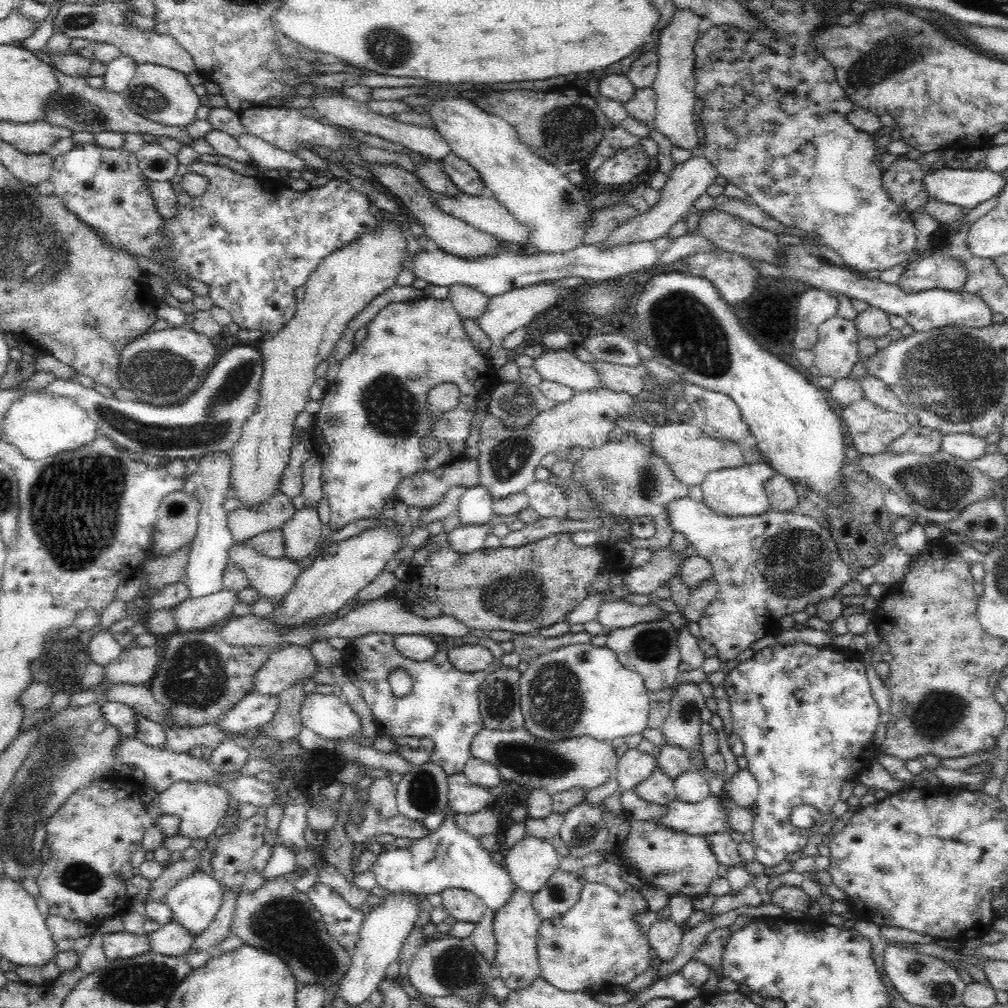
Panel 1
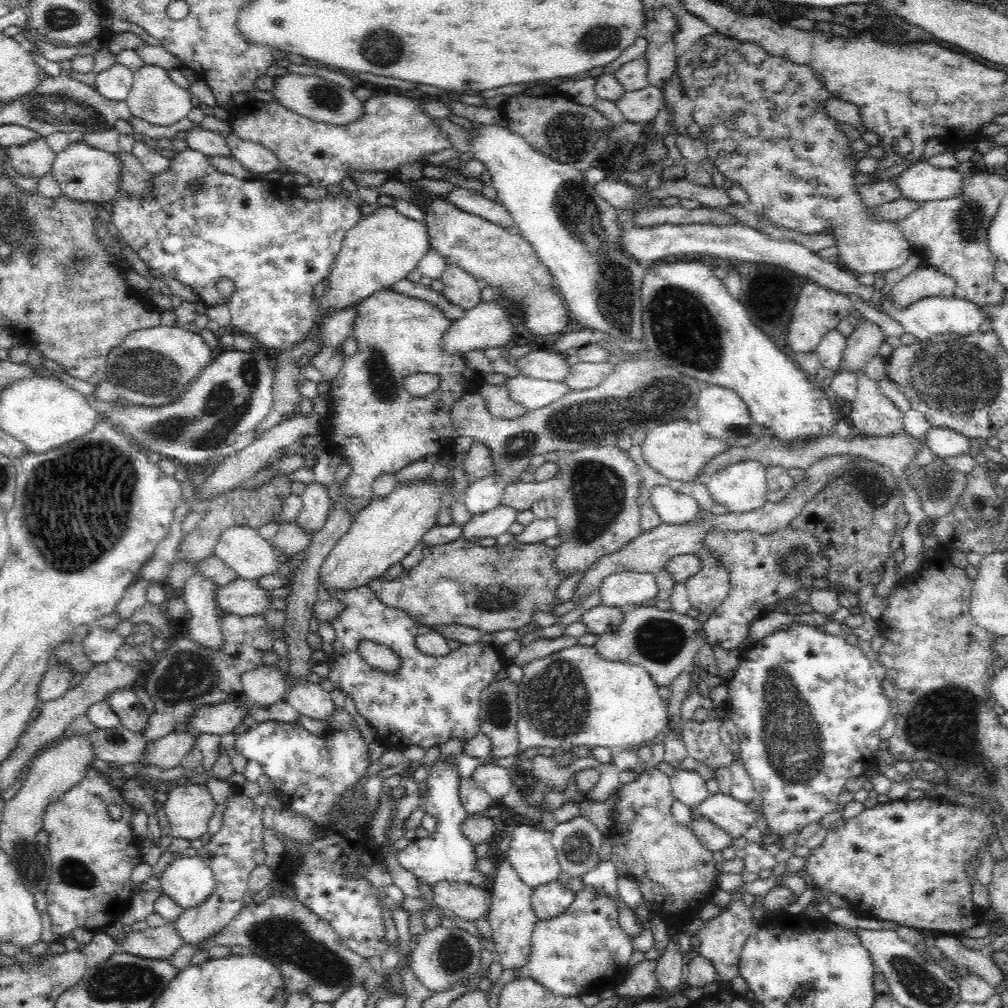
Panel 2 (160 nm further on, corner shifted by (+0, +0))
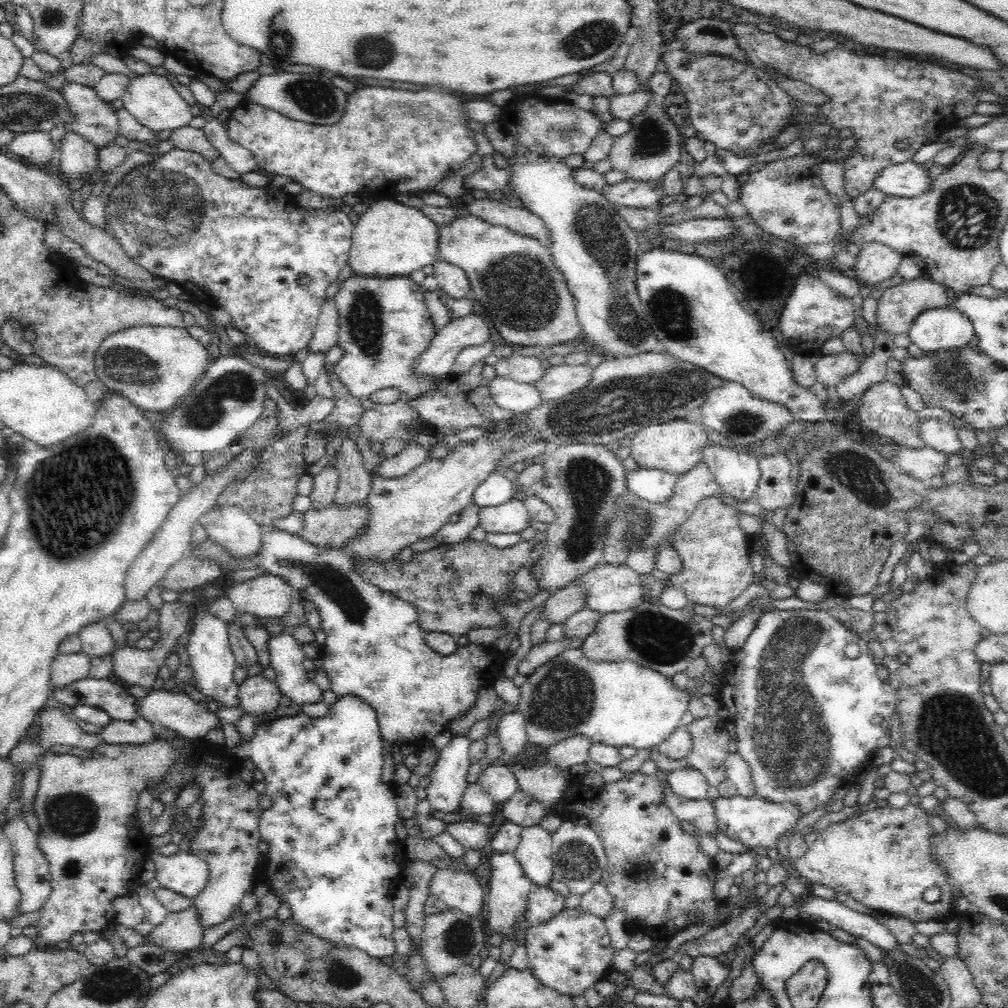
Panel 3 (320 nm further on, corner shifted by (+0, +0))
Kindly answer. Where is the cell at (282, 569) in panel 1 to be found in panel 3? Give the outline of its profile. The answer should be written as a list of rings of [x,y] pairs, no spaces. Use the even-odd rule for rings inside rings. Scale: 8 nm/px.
[[[239,505],[212,506],[199,518],[207,536],[232,556],[252,556],[260,548],[263,528]]]

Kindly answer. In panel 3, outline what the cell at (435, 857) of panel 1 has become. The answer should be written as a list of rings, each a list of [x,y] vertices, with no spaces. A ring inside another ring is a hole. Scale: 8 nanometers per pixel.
[[[468,733],[452,736],[450,742],[438,751],[439,759],[434,770],[429,774],[430,784],[427,786],[427,799],[433,810],[440,812],[461,811],[461,800],[466,786],[466,772],[469,768],[469,750],[474,741],[470,740]]]

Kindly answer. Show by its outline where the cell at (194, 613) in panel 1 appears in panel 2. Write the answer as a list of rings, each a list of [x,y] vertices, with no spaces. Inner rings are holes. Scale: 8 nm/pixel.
[[[240,579],[217,588],[215,602],[225,614],[237,616],[264,615],[272,610],[271,590],[261,588],[257,580]]]

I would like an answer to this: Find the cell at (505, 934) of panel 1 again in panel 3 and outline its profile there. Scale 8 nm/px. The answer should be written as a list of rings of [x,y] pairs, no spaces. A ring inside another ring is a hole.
[[[494,852],[489,861],[492,876],[488,882],[488,901],[484,906],[482,917],[492,930],[510,936],[512,935],[512,924],[518,920],[524,920],[524,908],[526,908],[528,896],[535,886],[524,874],[522,866],[516,860],[515,853]]]

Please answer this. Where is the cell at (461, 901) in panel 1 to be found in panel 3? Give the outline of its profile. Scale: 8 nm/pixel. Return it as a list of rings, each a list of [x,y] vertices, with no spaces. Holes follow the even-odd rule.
[[[454,867],[439,869],[429,882],[429,891],[438,900],[456,908],[468,916],[484,913],[484,890],[478,877],[470,872],[455,870]]]

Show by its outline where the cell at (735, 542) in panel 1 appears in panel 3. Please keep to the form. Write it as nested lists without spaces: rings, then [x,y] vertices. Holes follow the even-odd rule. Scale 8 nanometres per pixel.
[[[639,467],[624,472],[624,484],[638,498],[656,504],[667,500],[680,477],[659,468]]]

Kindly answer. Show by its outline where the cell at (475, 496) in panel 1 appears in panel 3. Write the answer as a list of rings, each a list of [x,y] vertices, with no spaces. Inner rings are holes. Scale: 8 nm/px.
[[[497,471],[487,476],[487,479],[474,491],[473,502],[484,508],[502,504],[514,499],[515,496],[513,482],[504,477],[501,471]]]

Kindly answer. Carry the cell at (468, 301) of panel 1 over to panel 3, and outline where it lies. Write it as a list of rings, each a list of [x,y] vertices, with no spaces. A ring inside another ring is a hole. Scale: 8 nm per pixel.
[[[437,258],[432,263],[432,276],[437,280],[437,286],[452,298],[464,298],[470,295],[468,277],[462,268]]]

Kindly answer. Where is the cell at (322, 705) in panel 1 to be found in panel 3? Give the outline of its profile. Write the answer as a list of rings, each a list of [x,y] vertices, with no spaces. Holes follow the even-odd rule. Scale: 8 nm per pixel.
[[[282,631],[276,635],[269,634],[267,651],[271,667],[276,673],[275,683],[281,693],[286,694],[294,704],[314,704],[314,702],[321,700],[322,690],[316,685],[315,681],[310,681],[306,677],[307,671],[303,666],[306,657],[301,646],[302,644],[296,641],[296,637]]]

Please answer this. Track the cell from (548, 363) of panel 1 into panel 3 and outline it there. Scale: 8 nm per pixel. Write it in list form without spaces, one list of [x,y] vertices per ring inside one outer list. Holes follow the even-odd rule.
[[[515,355],[498,358],[492,369],[498,377],[510,378],[526,384],[534,384],[538,378],[542,378],[545,370],[536,357]]]

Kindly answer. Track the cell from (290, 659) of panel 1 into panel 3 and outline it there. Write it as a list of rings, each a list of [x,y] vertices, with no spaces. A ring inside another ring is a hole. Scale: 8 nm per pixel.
[[[264,675],[247,677],[239,684],[238,708],[257,718],[279,706],[281,690]]]

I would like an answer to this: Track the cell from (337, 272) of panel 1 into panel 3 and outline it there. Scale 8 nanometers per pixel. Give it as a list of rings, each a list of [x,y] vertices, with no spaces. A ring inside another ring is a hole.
[[[382,199],[359,215],[352,236],[348,264],[353,274],[364,276],[402,276],[424,269],[439,255],[439,224],[430,220],[419,208],[398,200]]]

